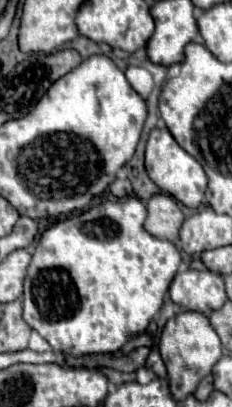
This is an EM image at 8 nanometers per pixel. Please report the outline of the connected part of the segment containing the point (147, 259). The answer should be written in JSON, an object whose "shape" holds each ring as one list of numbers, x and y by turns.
{"shape":[[124,198,124,200,116,200,116,202,102,202,82,214,76,214,76,216,68,216,60,222,56,222,52,228,48,228,36,242,36,250,32,254,32,262,28,266,28,274,26,274,26,280,24,280,24,298,22,298,22,316,26,320,28,326,32,326,56,352,62,352,66,356,86,356,86,354,106,354,106,352,118,352,132,336,138,336,142,334,152,316,162,308,162,300,164,300,164,294,168,292,168,286,174,278,174,274,178,272,180,264,182,264,182,256,180,256,180,250,168,242,168,240,160,240,160,238,154,238,152,234,148,234,144,230,144,218,146,218,146,206,138,200,138,198]]}

